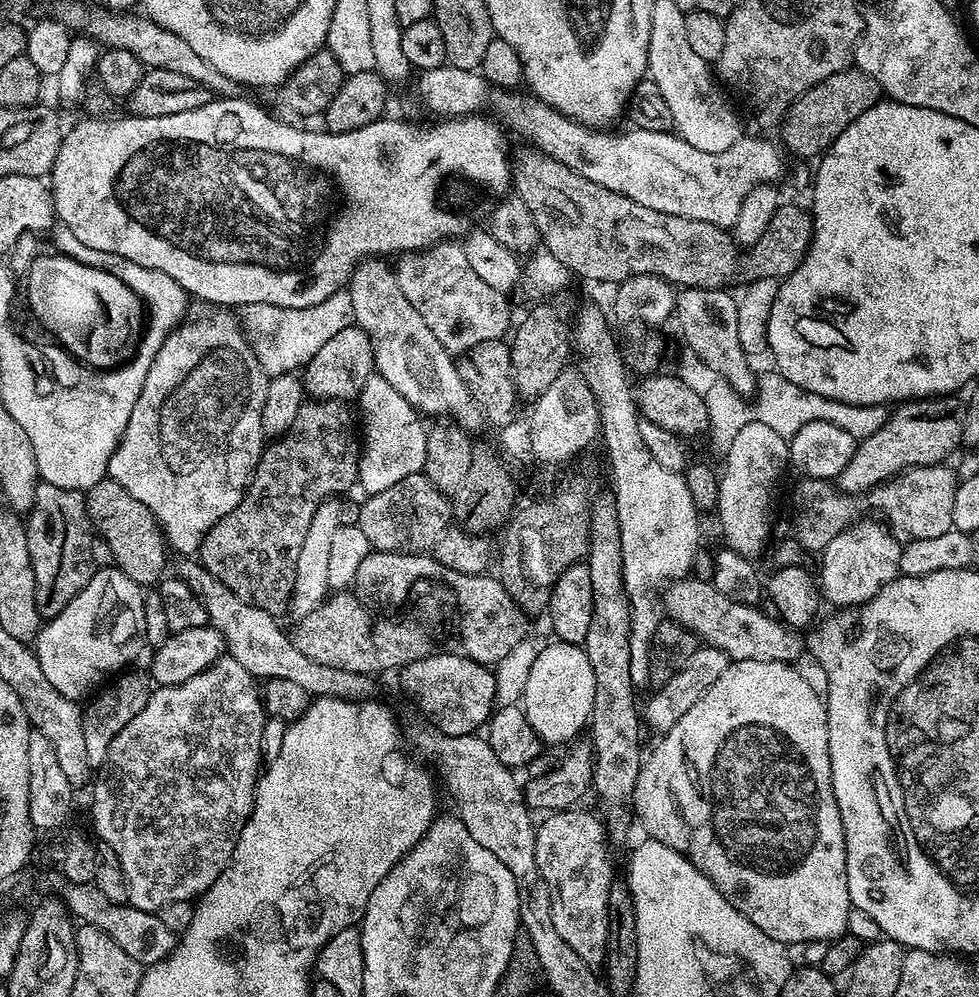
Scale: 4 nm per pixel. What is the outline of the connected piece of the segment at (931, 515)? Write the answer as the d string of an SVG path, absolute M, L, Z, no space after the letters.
M931 464L926 468L910 468L899 476L883 483L867 493L866 500L872 508L877 508L884 517L892 537L901 542L937 538L954 527L954 496L958 476L944 464Z

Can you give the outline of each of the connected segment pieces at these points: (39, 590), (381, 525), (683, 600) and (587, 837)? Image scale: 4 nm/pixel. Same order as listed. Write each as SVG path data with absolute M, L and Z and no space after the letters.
M46 483L36 485L36 497L32 508L26 514L26 538L30 542L30 560L34 566L36 583L36 608L41 617L51 618L75 598L91 580L94 571L92 562L92 542L94 529L88 518L88 502L85 493L62 490L62 486Z
M423 472L410 474L410 478L402 478L402 482L391 490L382 490L378 494L368 496L360 508L358 526L362 534L366 534L369 545L378 552L415 552L427 553L436 545L440 535L453 523L454 515L449 497L438 490Z
M707 579L673 580L663 589L662 607L671 623L681 624L707 647L722 650L732 662L791 665L792 660L806 652L805 637L797 629L788 627L767 611L759 612L759 607L726 598L726 594L722 594L722 590L715 588Z
M565 810L545 815L536 830L534 854L538 870L552 895L554 927L574 949L574 954L596 970L603 965L606 954L608 891L614 873L612 860L608 857L603 819L597 813L595 816L592 812L580 811Z

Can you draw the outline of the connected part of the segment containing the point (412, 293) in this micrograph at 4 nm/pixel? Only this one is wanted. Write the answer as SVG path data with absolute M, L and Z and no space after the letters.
M445 242L423 252L401 255L398 263L394 271L402 294L406 294L410 306L422 314L422 322L430 326L434 338L438 338L448 352L469 354L486 342L503 341L509 335L513 327L509 299L505 293L490 290L490 286L470 270L464 249L457 243Z

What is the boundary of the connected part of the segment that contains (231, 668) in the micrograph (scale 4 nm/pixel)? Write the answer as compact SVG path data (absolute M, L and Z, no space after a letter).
M225 654L206 670L202 670L202 674L194 674L194 678L187 682L153 687L146 706L122 728L122 732L110 744L104 763L99 766L91 785L92 824L100 835L99 843L110 846L118 856L122 874L128 884L127 903L133 904L138 910L159 913L164 910L160 908L167 904L176 904L179 900L195 901L204 895L204 891L220 877L222 870L226 870L232 860L238 838L256 805L256 782L262 775L262 732L266 713L260 701L260 690L257 678L232 656Z

